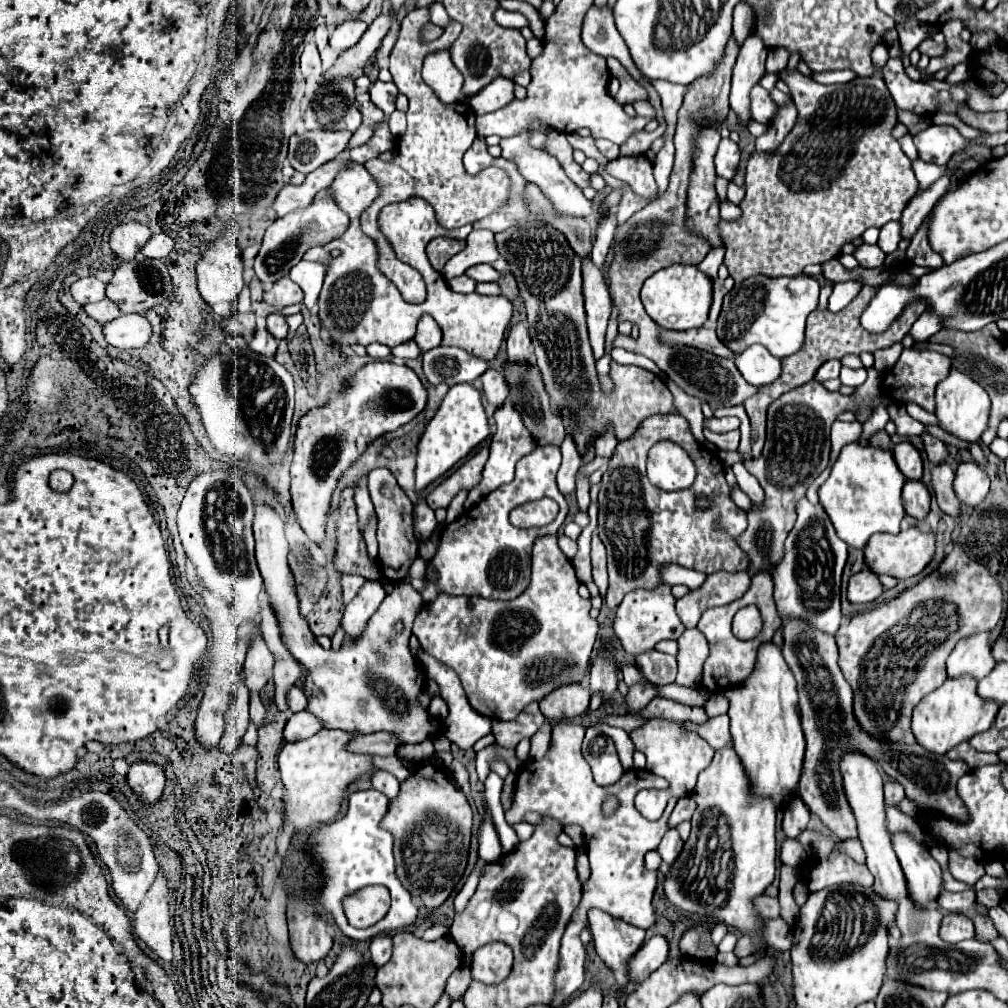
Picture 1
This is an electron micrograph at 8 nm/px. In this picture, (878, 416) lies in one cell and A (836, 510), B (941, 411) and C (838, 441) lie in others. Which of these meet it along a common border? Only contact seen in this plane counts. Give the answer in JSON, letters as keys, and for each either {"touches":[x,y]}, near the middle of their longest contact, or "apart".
{"A":{"touches":[862,444]},"B":"apart","C":{"touches":[861,431]}}

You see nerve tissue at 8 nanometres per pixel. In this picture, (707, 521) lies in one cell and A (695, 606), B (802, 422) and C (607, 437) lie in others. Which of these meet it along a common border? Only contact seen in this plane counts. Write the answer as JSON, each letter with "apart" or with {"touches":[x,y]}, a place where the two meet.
{"A":{"touches":[726,571]},"B":{"touches":[738,545]},"C":{"touches":[615,449]}}

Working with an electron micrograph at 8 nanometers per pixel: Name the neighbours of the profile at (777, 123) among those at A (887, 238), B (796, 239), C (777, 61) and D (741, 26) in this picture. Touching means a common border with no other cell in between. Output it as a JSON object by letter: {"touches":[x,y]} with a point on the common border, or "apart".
{"A":"apart","B":{"touches":[784,136]},"C":"apart","D":"apart"}

